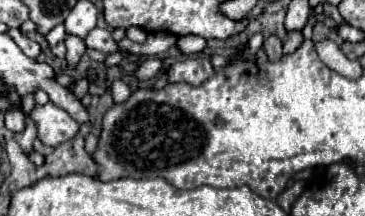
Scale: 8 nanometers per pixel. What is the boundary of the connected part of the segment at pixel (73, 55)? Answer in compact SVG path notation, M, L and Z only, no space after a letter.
M66 36L64 44L66 44L66 48L68 48L68 52L66 52L68 68L74 70L74 68L78 66L78 62L80 62L82 54L86 52L86 46L84 46L84 42L82 42L80 38L76 38L76 36Z

